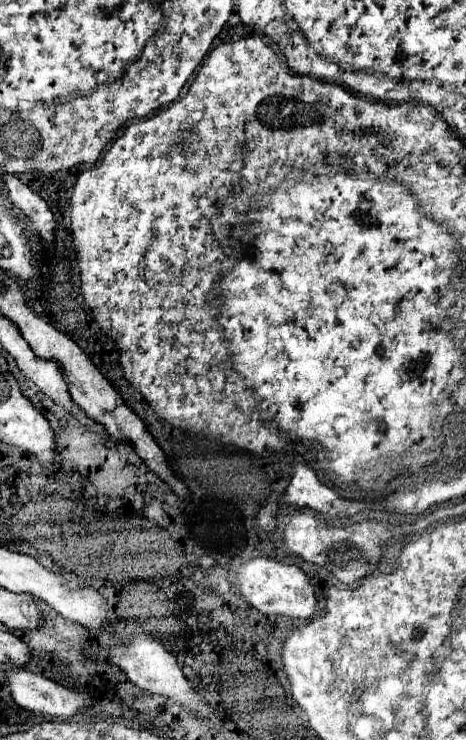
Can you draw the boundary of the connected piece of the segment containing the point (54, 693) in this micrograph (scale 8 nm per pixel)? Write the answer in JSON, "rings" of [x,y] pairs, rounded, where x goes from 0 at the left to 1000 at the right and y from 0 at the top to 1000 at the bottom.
{"rings":[[[26,904],[26,907],[9,907],[9,926],[21,931],[21,939],[30,945],[30,950],[39,955],[47,955],[52,961],[69,961],[69,964],[94,964],[94,966],[120,966],[120,969],[155,969],[159,964],[167,964],[176,955],[197,953],[197,945],[163,931],[146,931],[133,928],[107,918],[99,918],[86,909],[69,909],[60,904]]]}

